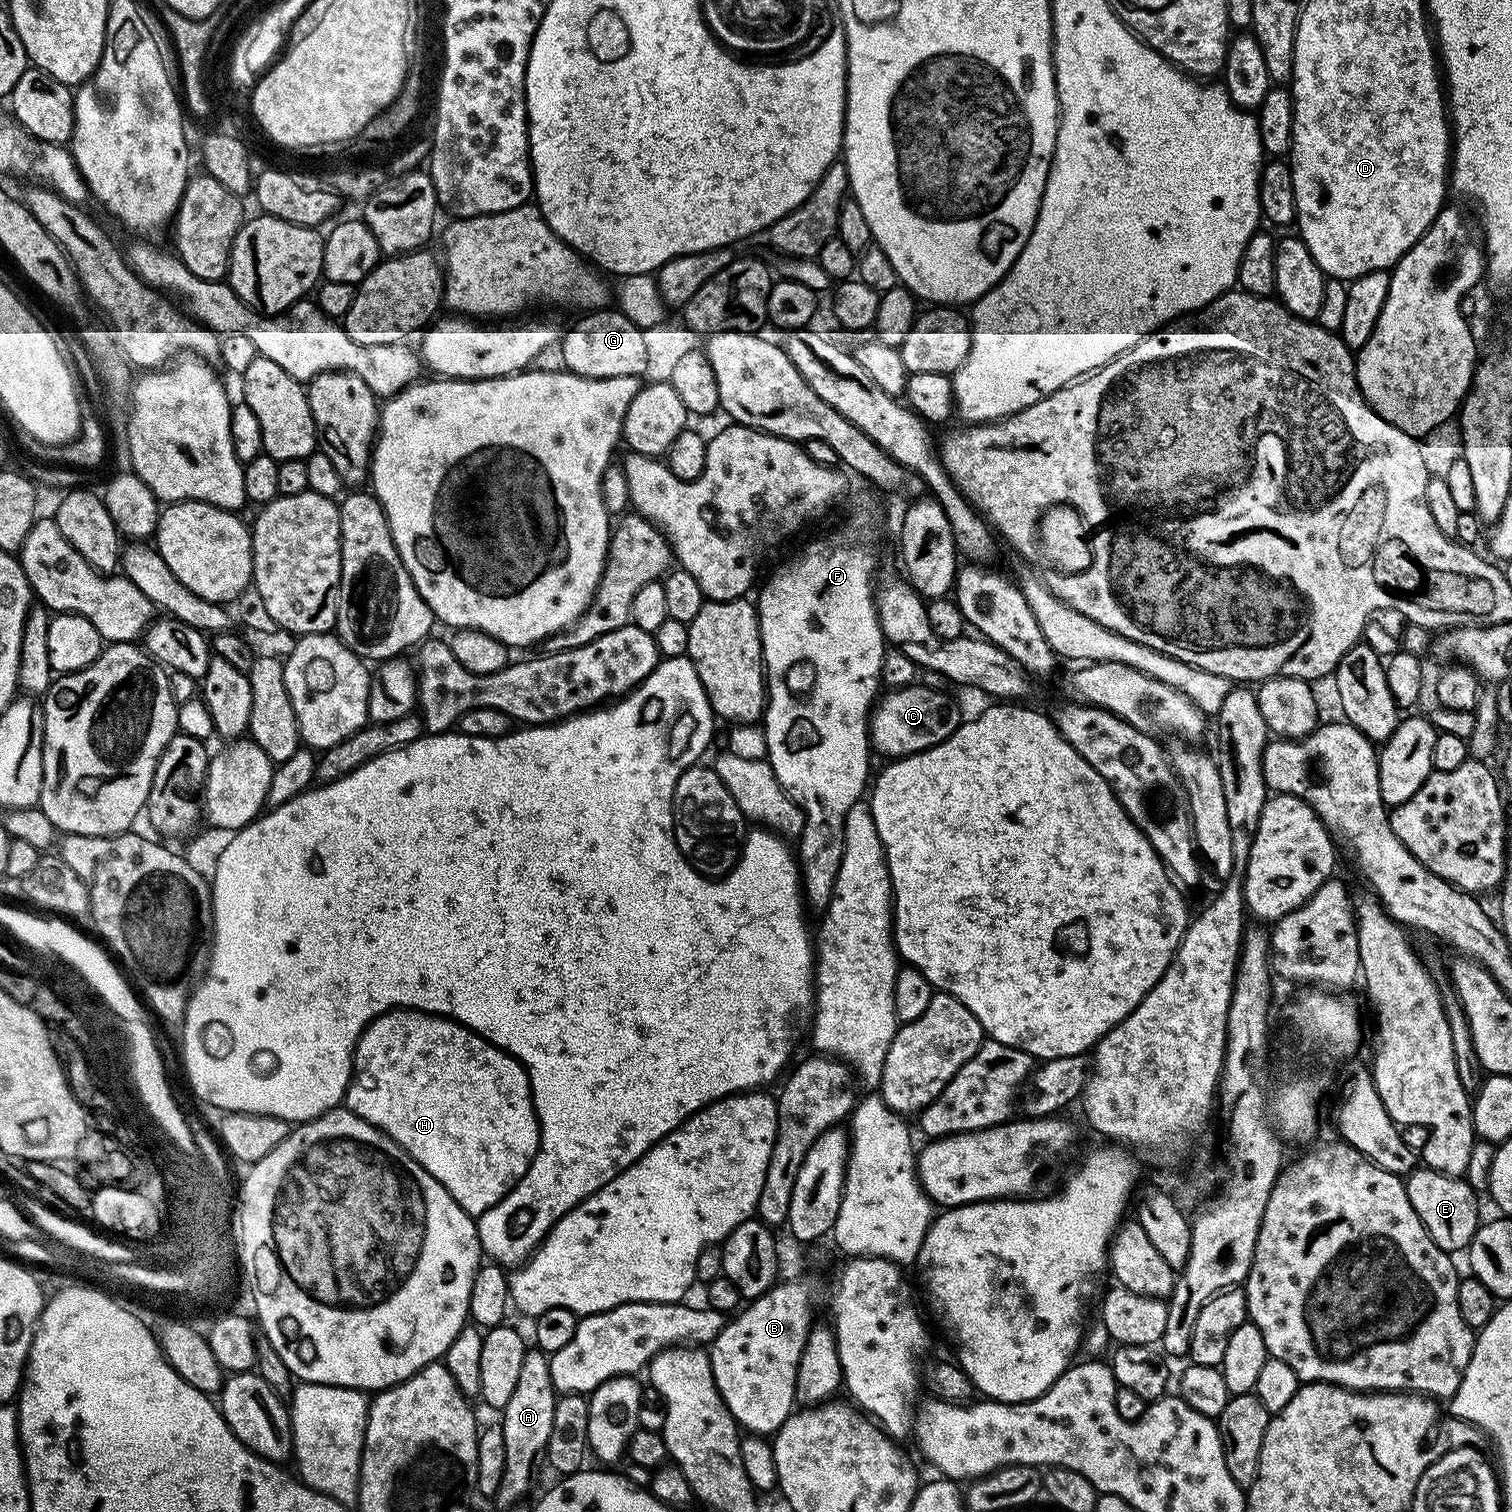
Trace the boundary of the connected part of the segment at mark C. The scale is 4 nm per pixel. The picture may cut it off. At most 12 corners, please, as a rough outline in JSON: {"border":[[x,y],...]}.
{"border":[[936,686],[881,695],[871,747],[885,758],[925,752],[962,715]]}

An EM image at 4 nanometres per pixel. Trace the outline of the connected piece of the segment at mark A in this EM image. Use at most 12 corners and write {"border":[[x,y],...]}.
{"border":[[532,1346],[499,1424],[505,1469],[494,1497],[512,1508],[547,1453],[558,1393]]}

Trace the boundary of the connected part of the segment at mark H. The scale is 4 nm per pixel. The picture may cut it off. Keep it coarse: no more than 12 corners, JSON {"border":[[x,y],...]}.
{"border":[[447,1016],[369,1022],[342,1104],[473,1218],[540,1148],[530,1078]]}

